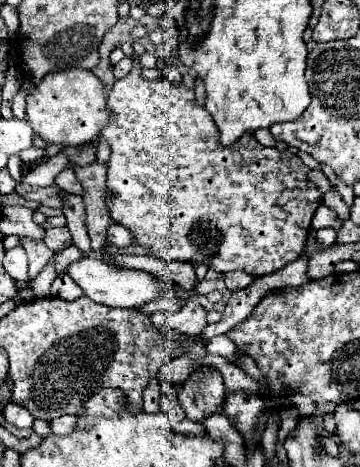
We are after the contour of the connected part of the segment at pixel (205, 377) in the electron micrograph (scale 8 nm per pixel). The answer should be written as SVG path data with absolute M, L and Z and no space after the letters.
M204 366L190 374L184 388L178 392L180 406L184 408L186 416L194 422L200 422L204 416L214 414L222 408L224 402L224 382L216 368Z

